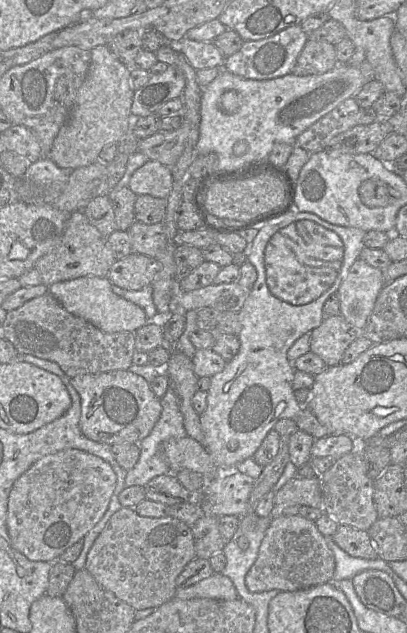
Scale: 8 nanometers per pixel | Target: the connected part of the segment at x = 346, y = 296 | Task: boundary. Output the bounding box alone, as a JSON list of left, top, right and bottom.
[337,258,384,329]

